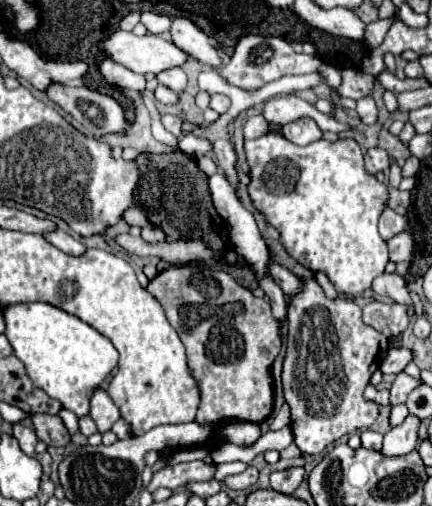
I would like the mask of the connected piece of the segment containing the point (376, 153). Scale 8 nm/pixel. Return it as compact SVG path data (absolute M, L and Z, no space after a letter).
M370 148L370 150L368 150L368 156L370 156L370 158L364 158L364 160L366 160L366 170L368 170L370 174L384 172L384 170L392 164L392 158L390 158L388 152L382 150L382 148Z

